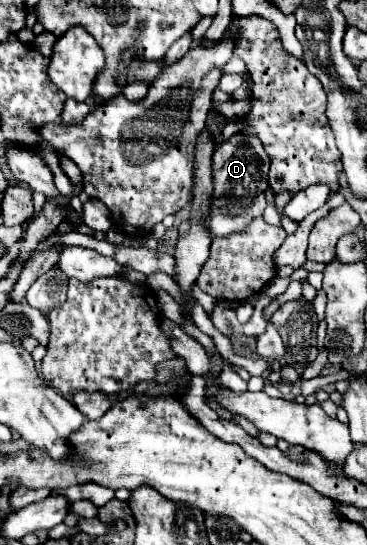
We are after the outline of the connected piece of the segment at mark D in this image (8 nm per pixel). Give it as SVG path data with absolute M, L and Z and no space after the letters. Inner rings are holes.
M238 132L220 142L212 160L214 190L220 190L220 198L214 196L212 218L208 218L208 226L212 230L212 236L220 238L236 230L244 230L244 226L248 226L248 222L256 216L256 210L260 210L260 206L266 204L264 192L268 188L270 158L256 136L246 136Z

